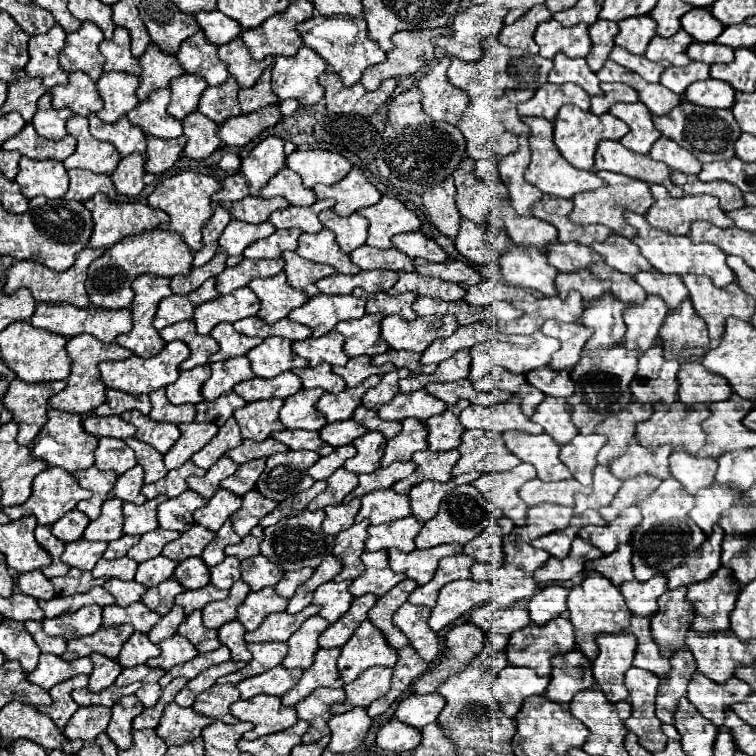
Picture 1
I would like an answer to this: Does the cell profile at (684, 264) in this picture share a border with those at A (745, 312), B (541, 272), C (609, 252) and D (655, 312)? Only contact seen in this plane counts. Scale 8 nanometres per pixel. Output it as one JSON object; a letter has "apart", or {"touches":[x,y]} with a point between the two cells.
{"A":{"touches":[708,278]},"B":"apart","C":{"touches":[641,254]},"D":"apart"}

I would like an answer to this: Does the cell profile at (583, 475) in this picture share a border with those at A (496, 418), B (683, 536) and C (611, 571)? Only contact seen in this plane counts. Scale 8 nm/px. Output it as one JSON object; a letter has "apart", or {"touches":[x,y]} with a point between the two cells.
{"A":"apart","B":"apart","C":"apart"}

